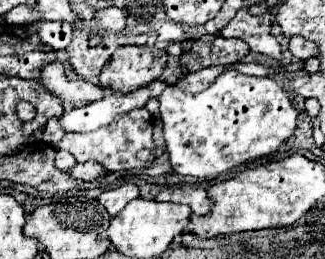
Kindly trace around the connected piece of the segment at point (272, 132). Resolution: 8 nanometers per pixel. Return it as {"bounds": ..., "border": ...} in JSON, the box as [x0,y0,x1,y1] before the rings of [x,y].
{"bounds":[159,70,297,180],"border":[[[227,70],[197,94],[165,88],[159,110],[171,168],[199,180],[213,180],[245,162],[273,154],[297,126],[297,110],[277,80],[245,76],[237,70]]]}

